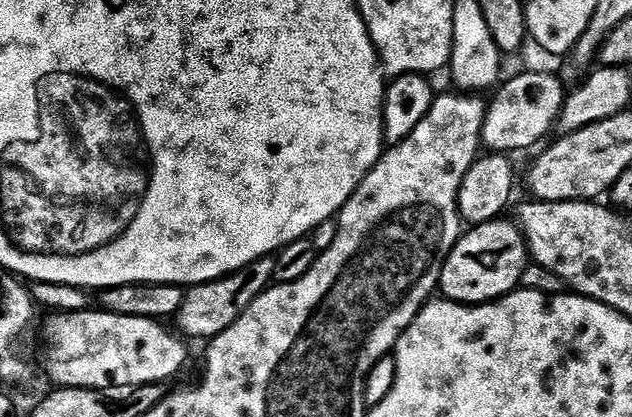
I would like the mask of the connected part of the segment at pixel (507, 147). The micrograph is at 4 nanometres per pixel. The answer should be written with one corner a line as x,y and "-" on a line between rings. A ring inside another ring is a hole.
521,73
507,81
496,90
497,98
488,102
481,144
486,150
513,155
516,149
529,149
554,132
565,107
567,88
549,73

